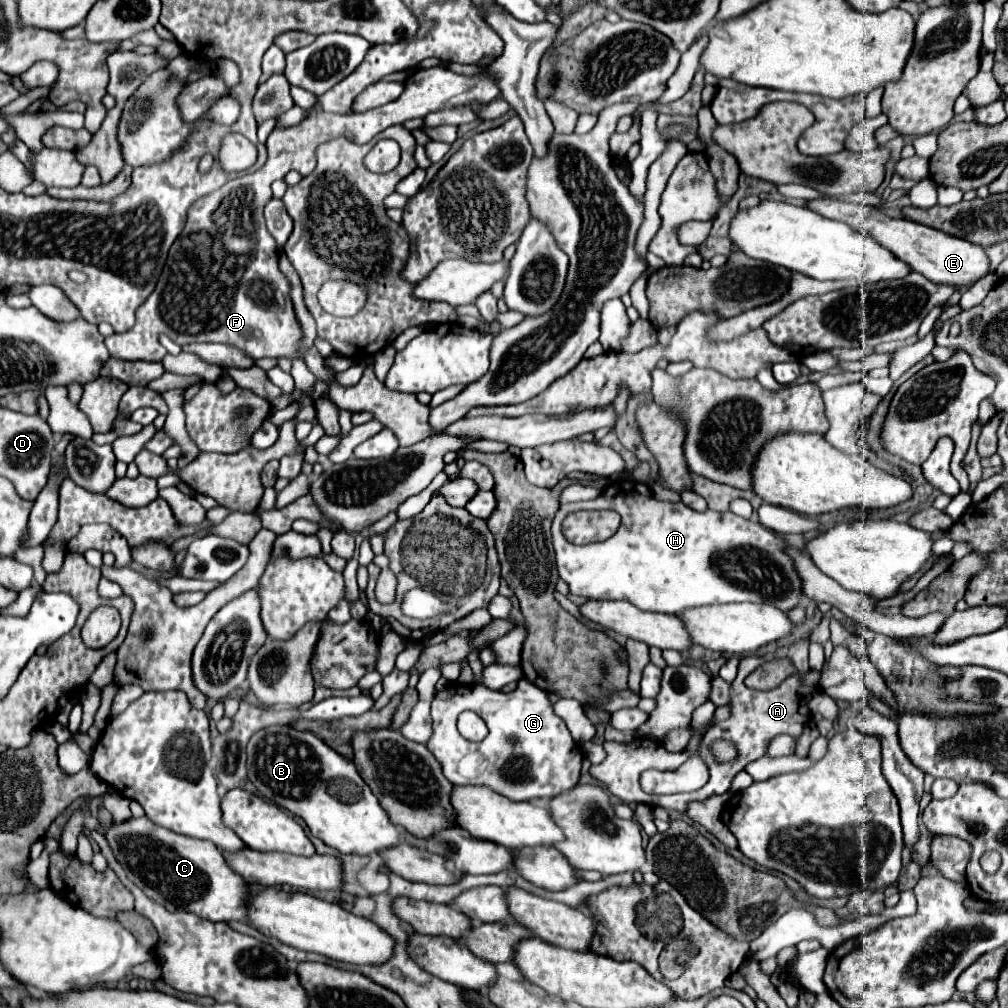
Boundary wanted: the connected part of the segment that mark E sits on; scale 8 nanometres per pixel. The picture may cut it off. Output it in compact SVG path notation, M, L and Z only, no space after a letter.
M815 198L815 200L809 200L807 208L825 218L845 222L859 232L869 232L869 236L873 236L873 240L877 240L883 248L889 248L889 252L893 252L893 256L897 256L911 270L923 274L925 278L929 278L935 284L963 286L963 284L975 282L987 274L989 260L981 246L961 240L957 236L949 236L941 230L933 230L929 226L923 226L923 224L917 224L917 222L911 222L905 218L889 218L875 206L843 202L837 198Z

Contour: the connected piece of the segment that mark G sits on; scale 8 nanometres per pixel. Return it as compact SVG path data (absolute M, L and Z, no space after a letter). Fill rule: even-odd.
M521 678L517 690L513 690L509 694L493 692L489 688L483 688L481 684L465 686L459 682L451 682L445 690L435 694L431 716L433 716L433 736L427 742L427 748L437 758L437 762L443 766L443 774L453 784L487 786L487 788L499 792L501 796L507 796L509 800L521 802L521 800L531 800L531 798L557 796L561 792L571 790L579 782L583 754L581 754L577 742L571 738L571 732L565 726L565 722L553 712L549 694L525 678ZM465 710L473 710L485 720L485 724L489 728L489 734L485 740L469 742L459 734L457 716ZM509 738L517 738L517 744L511 744Z

